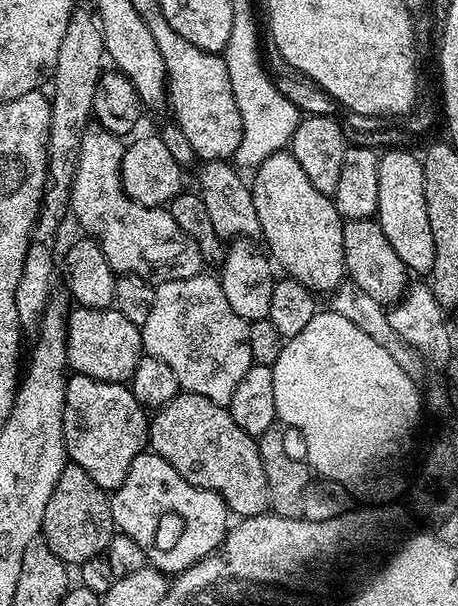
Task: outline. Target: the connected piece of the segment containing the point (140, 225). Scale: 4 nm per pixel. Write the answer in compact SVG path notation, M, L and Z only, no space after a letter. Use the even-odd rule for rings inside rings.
M95 120L89 121L88 126L80 133L80 156L76 160L76 175L72 178L70 191L71 213L80 214L81 224L89 226L97 234L95 237L98 239L100 251L117 275L137 274L149 280L167 280L189 278L201 273L205 261L198 252L198 244L194 244L194 240L190 240L190 236L186 236L186 232L178 228L171 212L163 206L138 204L124 193L124 188L120 185L120 161L124 148L121 135L110 133Z

